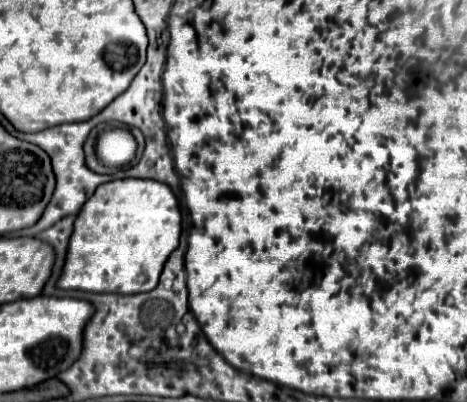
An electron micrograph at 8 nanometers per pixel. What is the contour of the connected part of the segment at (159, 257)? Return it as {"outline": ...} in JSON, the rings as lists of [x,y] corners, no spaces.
{"outline":[[[124,178],[100,184],[82,206],[70,238],[58,288],[86,292],[138,294],[156,288],[168,256],[178,248],[182,214],[170,186],[148,178]]]}

